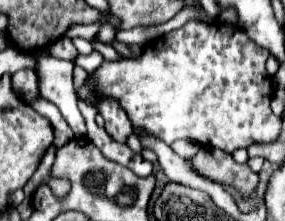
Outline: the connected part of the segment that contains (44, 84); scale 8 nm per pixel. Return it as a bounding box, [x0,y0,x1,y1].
[36,56,86,136]

